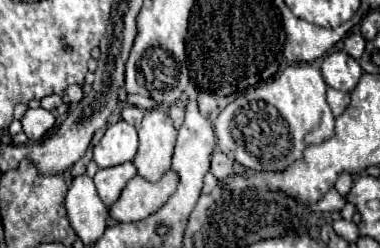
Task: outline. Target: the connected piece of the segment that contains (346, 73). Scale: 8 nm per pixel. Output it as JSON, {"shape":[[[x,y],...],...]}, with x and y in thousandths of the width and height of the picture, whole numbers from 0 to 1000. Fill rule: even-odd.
{"shape":[[[908,206],[866,214],[850,246],[845,286],[855,335],[892,367],[929,367],[955,302],[955,278],[939,254],[939,238],[918,230],[918,214]]]}

